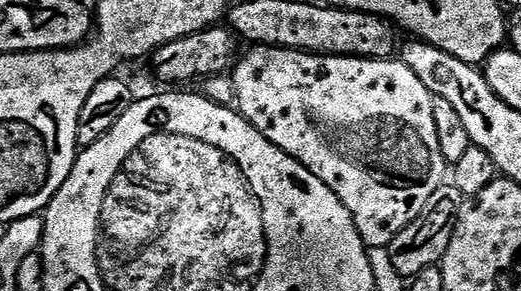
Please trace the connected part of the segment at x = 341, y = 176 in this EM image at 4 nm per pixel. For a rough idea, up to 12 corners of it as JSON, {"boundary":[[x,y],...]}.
{"boundary":[[253,45],[236,110],[388,248],[447,179],[397,57]]}

